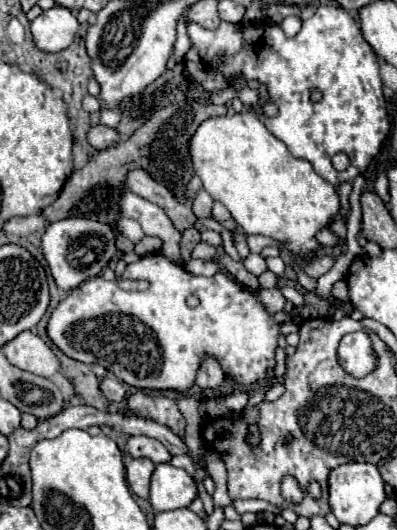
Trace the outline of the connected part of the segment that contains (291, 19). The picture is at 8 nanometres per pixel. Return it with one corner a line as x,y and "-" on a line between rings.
288,16
288,18
282,22
282,30
284,30
284,34
286,34
288,38
296,36
296,32
300,30
300,26
302,26
302,22
300,22
300,18
296,18
296,16

